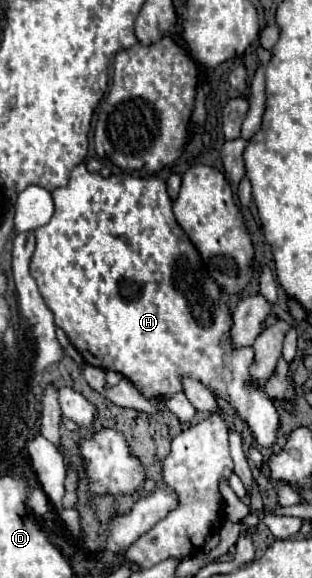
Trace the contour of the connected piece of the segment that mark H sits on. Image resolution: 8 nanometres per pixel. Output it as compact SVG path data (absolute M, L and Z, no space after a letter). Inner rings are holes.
M78 164L72 170L68 186L52 192L52 202L54 214L50 222L34 230L36 250L30 258L30 274L48 308L54 312L56 326L66 332L86 364L122 374L142 396L158 404L182 390L182 378L200 380L212 394L224 398L234 408L236 416L250 428L258 446L272 448L280 416L274 402L250 378L254 350L232 346L232 312L228 298L206 272L188 234L178 226L166 182L156 176L136 178L126 172L102 178L100 174L88 172L84 164ZM178 284L184 284L184 292ZM188 300L198 300L198 322L192 316Z

